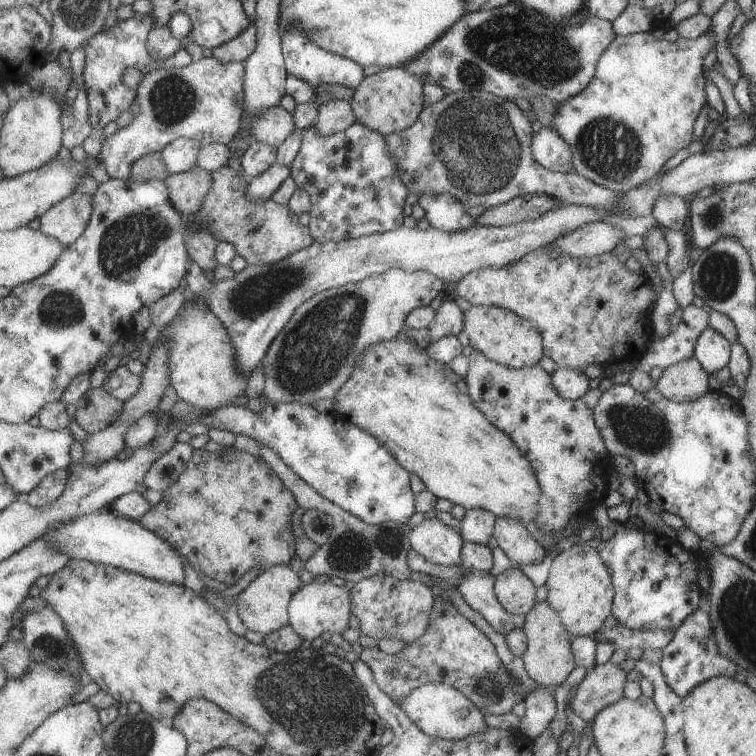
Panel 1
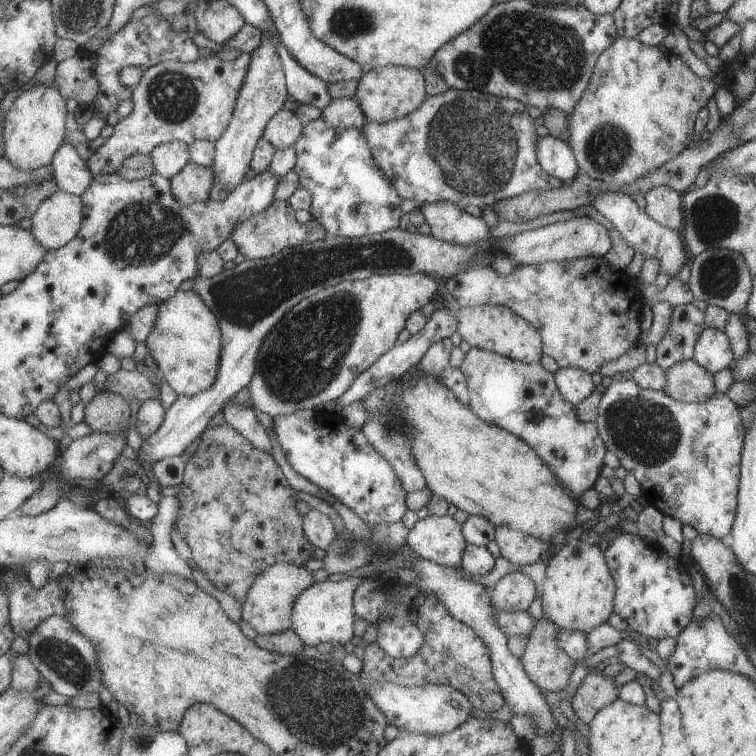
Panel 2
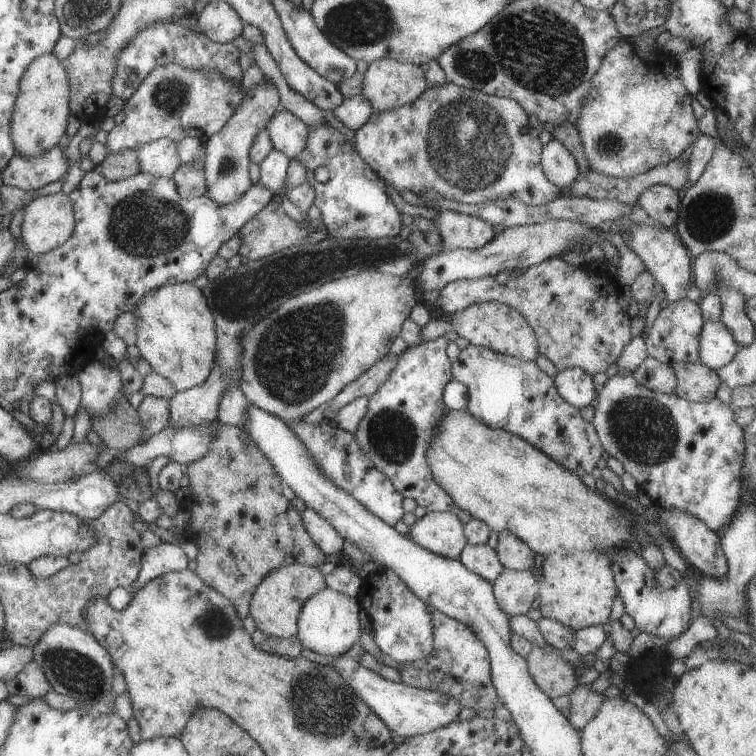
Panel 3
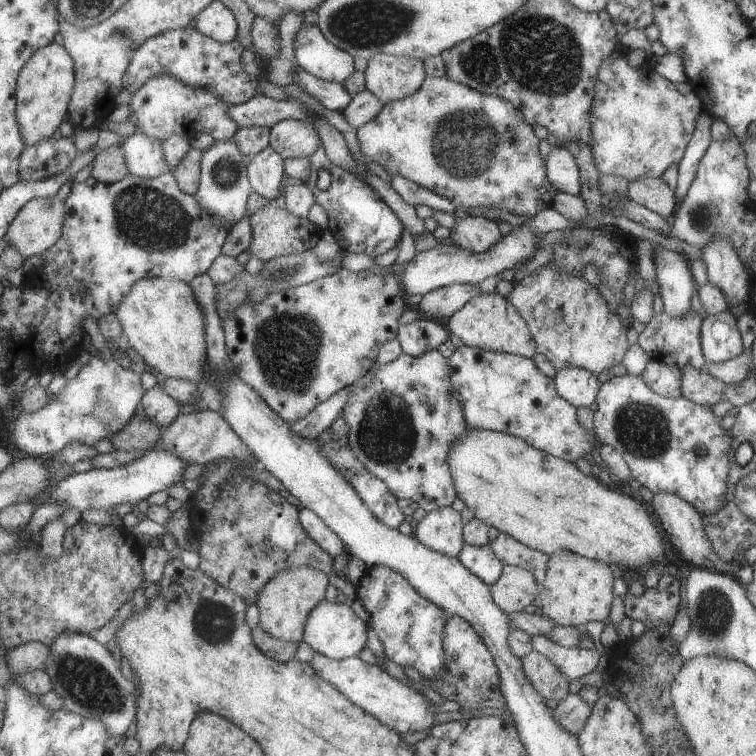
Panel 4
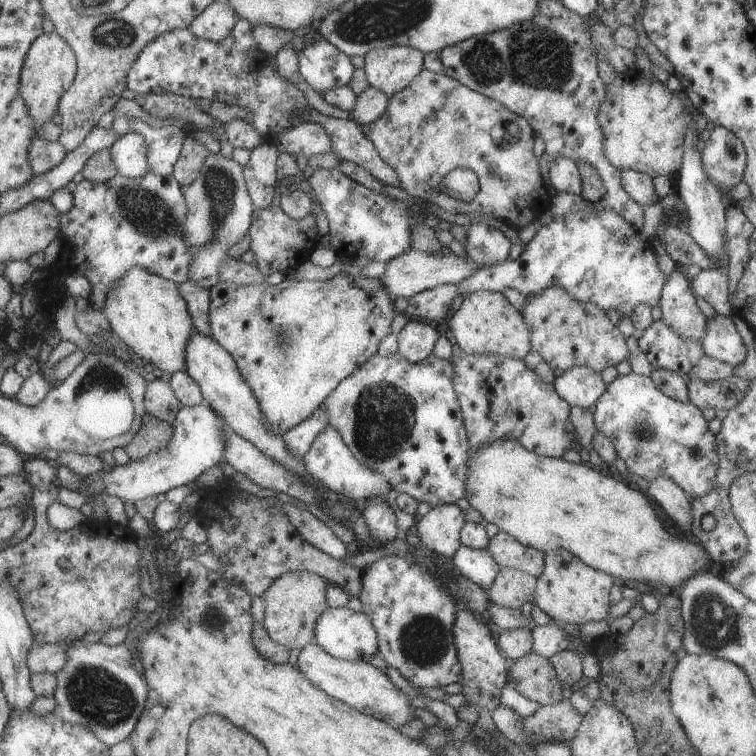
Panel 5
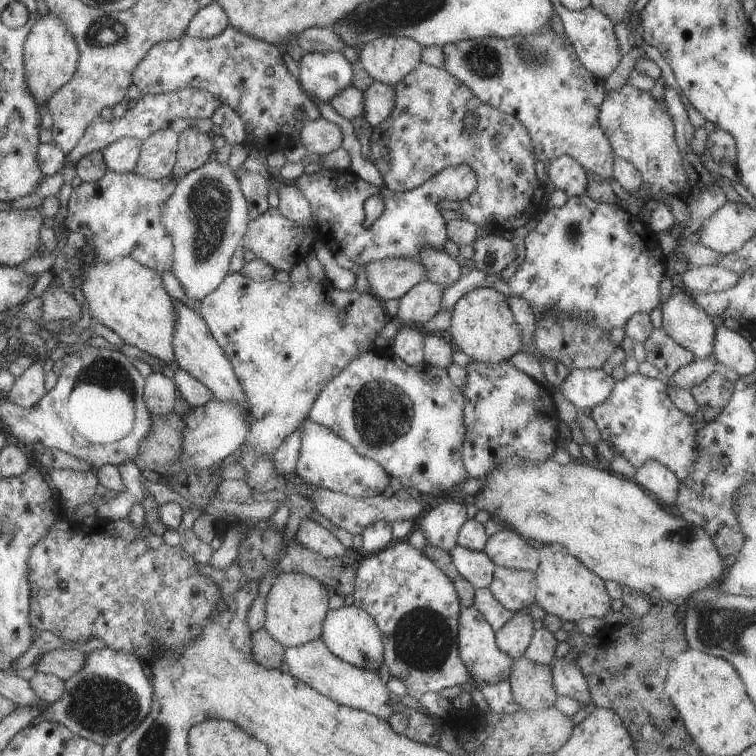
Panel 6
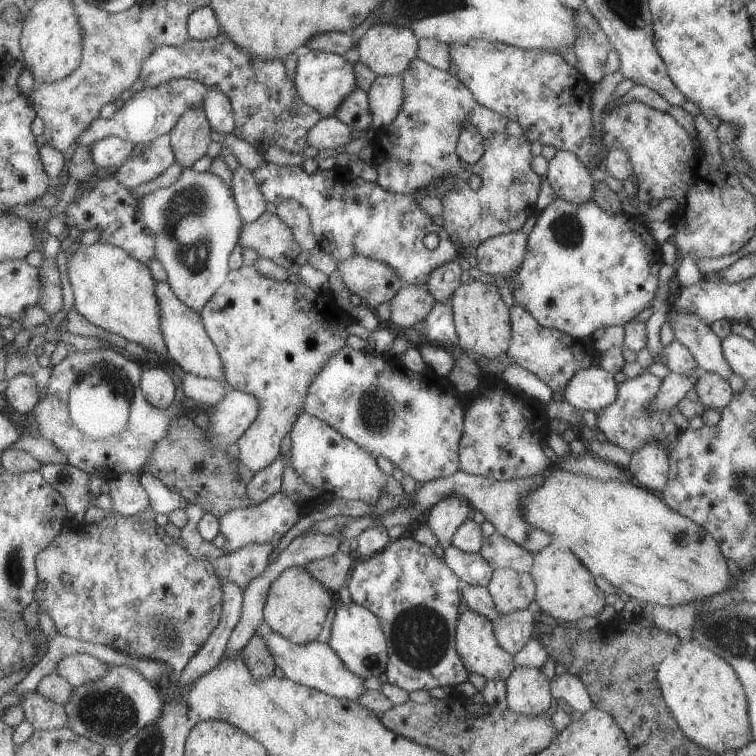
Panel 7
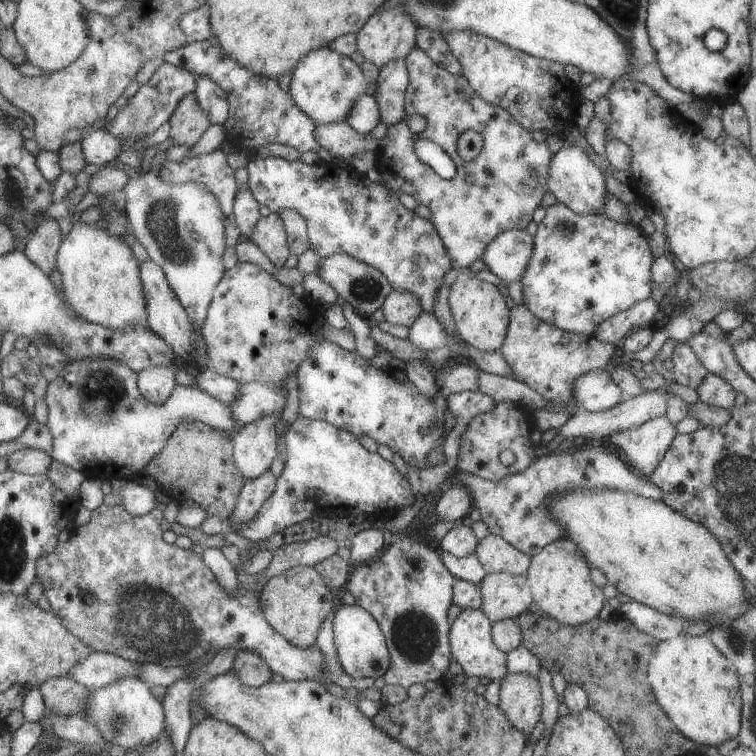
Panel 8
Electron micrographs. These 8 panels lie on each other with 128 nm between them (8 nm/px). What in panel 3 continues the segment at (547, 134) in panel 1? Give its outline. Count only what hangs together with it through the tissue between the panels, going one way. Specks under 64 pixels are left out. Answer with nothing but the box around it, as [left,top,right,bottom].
[540,139,579,192]

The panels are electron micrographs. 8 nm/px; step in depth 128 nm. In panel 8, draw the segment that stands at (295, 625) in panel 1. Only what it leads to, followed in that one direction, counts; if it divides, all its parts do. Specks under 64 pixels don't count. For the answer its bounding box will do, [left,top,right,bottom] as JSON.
[332,605,390,680]

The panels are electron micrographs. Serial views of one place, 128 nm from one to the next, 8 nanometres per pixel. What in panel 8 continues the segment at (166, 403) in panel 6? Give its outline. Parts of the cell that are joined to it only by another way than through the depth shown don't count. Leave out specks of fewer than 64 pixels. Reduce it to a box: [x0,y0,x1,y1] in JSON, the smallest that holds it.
[136,364,176,405]

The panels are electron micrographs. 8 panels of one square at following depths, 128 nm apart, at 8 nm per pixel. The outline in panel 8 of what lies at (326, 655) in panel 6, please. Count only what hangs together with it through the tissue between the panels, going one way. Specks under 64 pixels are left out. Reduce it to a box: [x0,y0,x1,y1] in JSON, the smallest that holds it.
[35,503,331,686]

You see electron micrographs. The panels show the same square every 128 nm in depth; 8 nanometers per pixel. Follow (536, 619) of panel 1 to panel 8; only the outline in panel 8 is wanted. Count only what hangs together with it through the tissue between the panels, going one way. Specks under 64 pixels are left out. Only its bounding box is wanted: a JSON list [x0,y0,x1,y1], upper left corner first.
[496,673,542,736]

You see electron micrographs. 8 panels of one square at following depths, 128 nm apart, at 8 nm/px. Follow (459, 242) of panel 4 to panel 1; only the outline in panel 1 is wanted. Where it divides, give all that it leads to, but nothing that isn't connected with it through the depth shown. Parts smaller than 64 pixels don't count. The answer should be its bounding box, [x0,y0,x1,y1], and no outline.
[418,194,477,232]

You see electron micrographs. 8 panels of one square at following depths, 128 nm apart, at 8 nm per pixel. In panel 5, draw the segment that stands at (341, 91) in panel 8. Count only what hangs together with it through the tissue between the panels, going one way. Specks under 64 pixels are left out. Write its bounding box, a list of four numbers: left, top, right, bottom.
[297,37,355,94]

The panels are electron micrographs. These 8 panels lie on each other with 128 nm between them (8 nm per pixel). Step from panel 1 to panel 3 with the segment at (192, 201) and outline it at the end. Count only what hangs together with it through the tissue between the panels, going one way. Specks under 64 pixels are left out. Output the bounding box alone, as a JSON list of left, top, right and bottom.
[170,160,206,198]

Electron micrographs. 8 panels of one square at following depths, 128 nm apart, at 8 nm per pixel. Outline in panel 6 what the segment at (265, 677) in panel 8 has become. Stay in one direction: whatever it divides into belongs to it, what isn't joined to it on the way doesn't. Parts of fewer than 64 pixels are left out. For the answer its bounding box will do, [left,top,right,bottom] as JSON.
[250,628,283,669]

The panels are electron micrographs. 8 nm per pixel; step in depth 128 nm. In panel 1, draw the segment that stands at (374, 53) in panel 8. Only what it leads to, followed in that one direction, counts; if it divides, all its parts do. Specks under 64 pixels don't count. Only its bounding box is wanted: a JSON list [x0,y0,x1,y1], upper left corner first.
[349,67,424,136]

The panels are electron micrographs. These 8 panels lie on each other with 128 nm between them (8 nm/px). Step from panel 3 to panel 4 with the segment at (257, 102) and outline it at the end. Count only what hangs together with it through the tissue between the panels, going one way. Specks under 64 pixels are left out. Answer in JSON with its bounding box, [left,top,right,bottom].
[193,137,252,230]

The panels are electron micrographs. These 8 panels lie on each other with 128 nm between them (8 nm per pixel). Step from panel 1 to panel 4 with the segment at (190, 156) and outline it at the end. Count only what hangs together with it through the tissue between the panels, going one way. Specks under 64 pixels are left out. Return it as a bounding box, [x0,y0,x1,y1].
[118,133,169,177]

